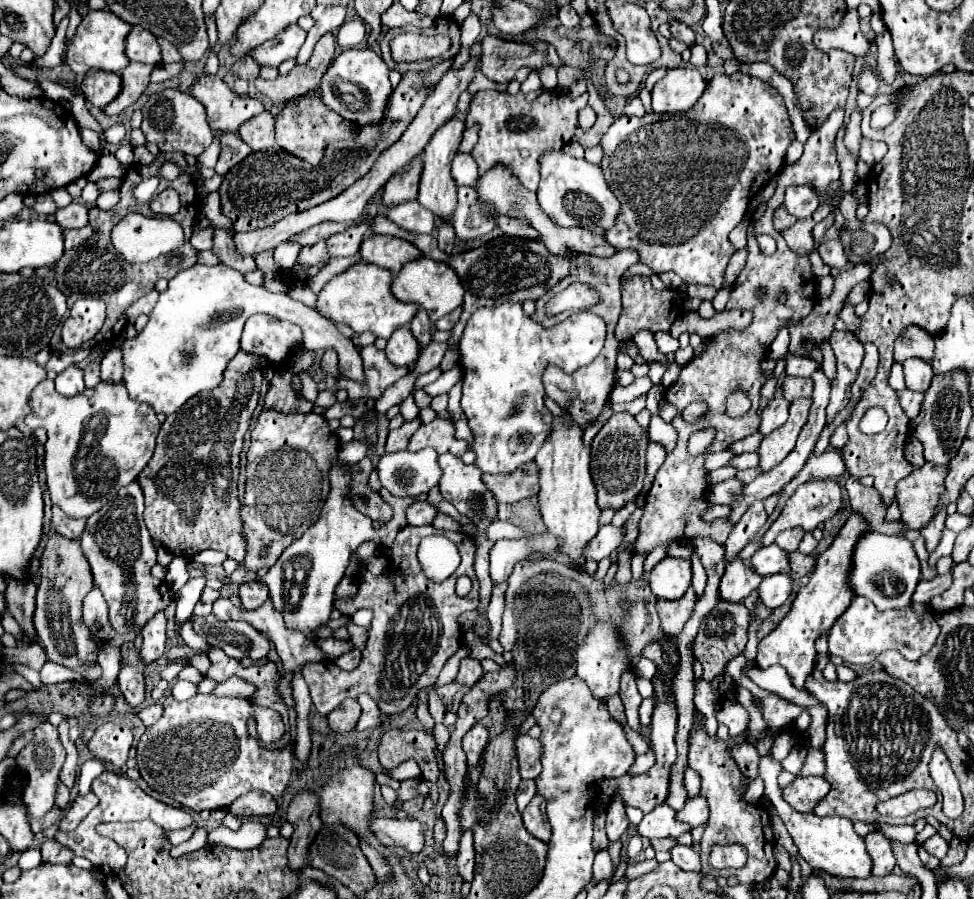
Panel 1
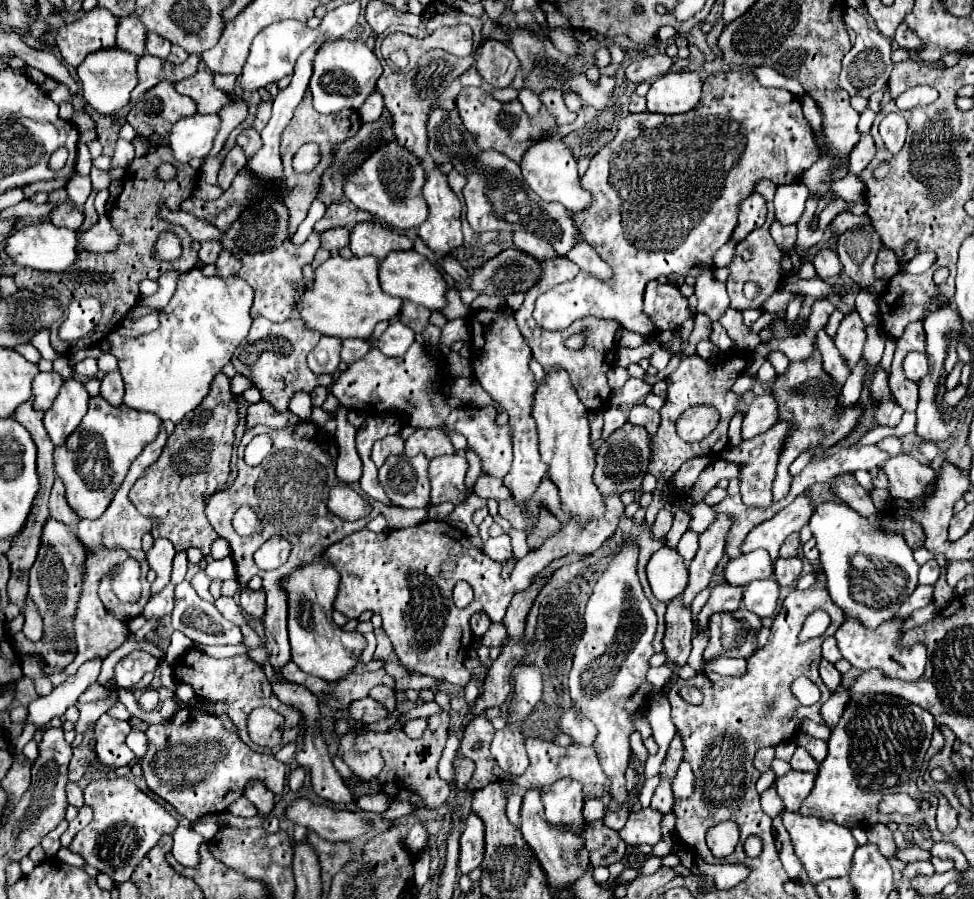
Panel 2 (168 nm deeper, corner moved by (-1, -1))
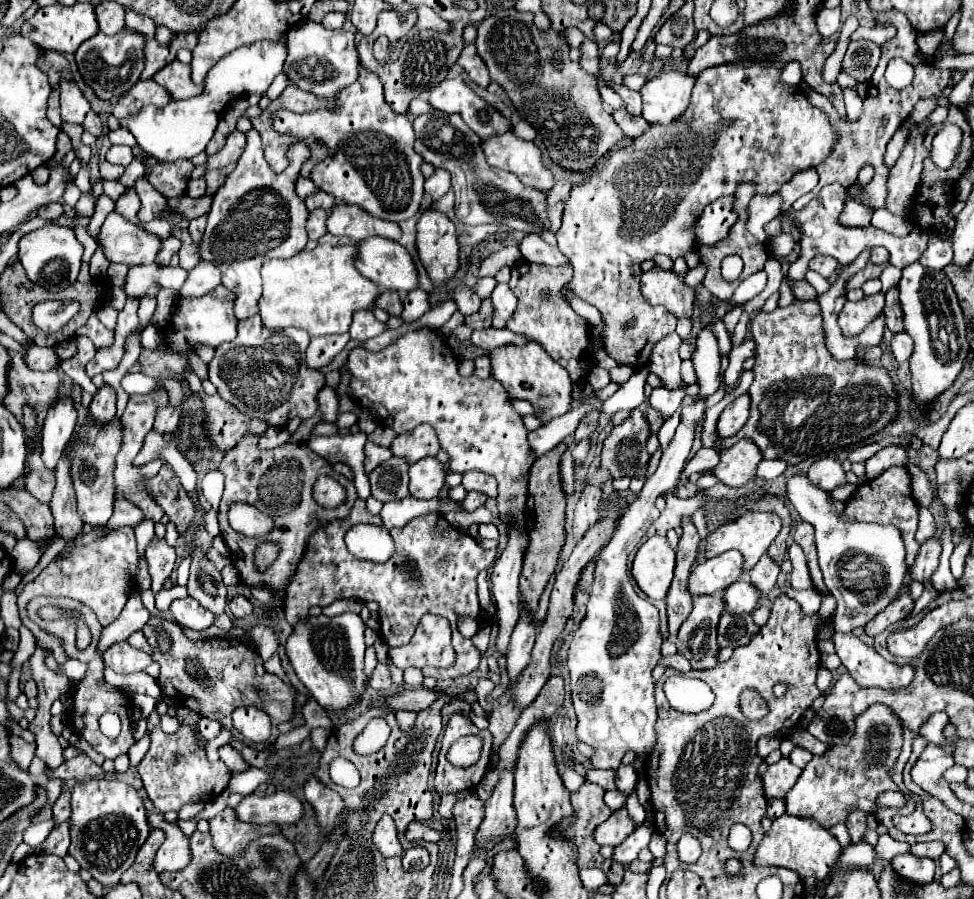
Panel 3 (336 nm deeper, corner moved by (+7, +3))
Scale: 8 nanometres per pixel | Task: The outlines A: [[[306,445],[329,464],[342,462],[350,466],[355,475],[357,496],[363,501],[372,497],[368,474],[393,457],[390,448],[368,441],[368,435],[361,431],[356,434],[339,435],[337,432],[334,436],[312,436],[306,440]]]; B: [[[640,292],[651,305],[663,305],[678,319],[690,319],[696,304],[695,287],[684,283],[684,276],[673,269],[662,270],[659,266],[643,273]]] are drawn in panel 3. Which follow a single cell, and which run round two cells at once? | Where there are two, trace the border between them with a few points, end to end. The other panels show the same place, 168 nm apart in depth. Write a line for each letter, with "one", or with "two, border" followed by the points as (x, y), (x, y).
A: two, border (368, 441), (363, 446), (363, 469), (367, 474)
B: one

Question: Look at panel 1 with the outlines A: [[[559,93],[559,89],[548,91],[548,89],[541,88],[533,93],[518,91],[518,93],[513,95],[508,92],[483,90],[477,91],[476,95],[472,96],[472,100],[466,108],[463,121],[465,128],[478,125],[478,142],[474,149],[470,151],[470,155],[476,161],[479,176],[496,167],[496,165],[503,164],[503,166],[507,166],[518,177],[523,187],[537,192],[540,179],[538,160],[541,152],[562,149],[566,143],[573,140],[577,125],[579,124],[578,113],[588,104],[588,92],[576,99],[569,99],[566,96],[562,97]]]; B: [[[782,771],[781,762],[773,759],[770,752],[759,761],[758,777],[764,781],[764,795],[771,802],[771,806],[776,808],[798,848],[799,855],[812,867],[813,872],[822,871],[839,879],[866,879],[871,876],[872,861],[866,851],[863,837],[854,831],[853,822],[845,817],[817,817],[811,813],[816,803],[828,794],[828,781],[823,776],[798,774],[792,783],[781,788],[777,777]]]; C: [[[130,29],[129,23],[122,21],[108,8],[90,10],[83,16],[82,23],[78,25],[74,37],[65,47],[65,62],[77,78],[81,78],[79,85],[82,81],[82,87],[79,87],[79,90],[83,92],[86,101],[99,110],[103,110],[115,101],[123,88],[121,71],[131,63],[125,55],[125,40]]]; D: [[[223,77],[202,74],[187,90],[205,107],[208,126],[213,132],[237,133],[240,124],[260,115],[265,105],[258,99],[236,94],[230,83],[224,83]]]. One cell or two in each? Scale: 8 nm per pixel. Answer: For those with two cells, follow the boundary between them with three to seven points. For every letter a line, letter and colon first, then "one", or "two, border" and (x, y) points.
A: one
B: two, border (782, 788), (781, 796), (795, 810), (810, 813)
C: two, border (120, 72), (92, 68), (80, 77)
D: one

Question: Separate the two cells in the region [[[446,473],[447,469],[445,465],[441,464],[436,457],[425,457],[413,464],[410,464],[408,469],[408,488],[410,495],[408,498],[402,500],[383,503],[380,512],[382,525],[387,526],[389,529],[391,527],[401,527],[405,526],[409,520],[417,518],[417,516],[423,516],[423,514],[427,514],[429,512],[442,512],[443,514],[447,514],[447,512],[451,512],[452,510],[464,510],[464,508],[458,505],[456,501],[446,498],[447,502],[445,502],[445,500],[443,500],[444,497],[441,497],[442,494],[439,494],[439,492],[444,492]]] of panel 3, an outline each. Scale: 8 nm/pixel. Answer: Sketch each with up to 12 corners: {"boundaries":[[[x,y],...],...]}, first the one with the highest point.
{"boundaries":[[[436,457],[410,464],[410,496],[441,498],[447,469]],[[444,497],[408,498],[384,502],[382,525],[405,526],[429,512],[461,511]]]}

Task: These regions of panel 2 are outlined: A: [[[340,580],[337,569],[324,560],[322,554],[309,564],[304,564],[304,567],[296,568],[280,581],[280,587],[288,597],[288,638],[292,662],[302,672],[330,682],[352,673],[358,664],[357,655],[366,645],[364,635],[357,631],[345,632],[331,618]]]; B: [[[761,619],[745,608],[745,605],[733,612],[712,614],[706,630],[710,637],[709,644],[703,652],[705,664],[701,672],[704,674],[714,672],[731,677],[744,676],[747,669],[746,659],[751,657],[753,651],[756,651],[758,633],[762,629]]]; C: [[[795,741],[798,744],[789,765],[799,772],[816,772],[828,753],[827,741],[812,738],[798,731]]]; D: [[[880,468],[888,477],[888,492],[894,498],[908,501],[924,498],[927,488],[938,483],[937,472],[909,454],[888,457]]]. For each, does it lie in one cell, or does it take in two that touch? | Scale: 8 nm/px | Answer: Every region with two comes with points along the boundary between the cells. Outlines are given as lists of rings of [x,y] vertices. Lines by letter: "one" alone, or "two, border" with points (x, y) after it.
A: one
B: two, border (745, 659), (717, 656), (705, 663)
C: two, border (798, 746), (801, 745), (819, 763)
D: one

